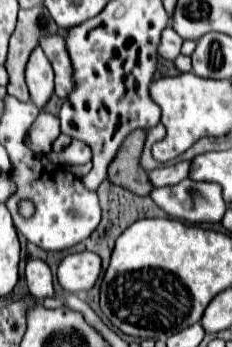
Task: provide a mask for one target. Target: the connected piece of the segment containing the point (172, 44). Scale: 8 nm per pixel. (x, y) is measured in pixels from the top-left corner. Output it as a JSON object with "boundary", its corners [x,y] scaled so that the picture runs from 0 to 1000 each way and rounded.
{"boundary":[[[716,78],[707,95],[698,95],[698,118],[690,118],[690,159],[707,170],[750,176],[776,159],[784,124],[793,124],[793,112],[741,78]]]}

